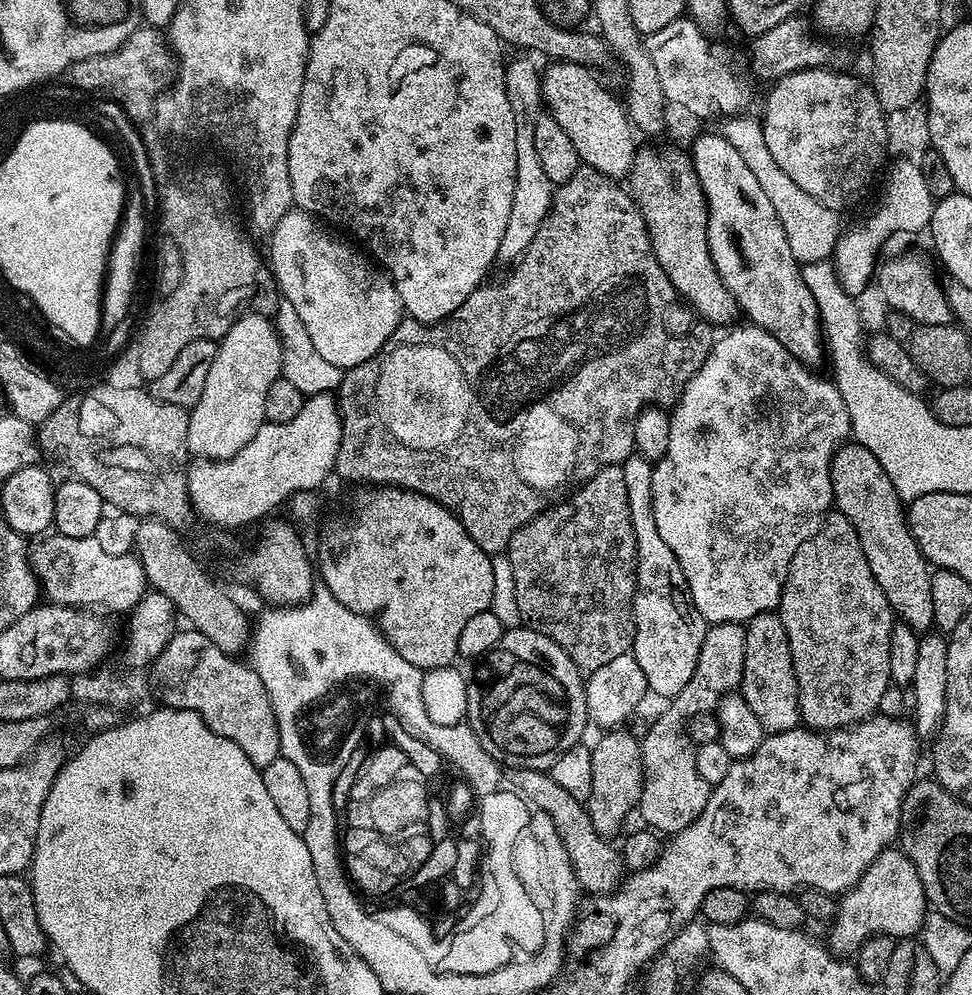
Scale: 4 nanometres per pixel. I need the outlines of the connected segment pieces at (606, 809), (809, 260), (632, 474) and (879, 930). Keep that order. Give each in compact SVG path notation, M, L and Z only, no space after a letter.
M608 730L597 744L591 745L592 784L590 798L586 802L590 822L594 822L594 830L609 838L619 837L624 832L626 814L636 812L640 806L644 789L644 767L640 753L641 741L636 740L624 730Z
M749 114L729 116L723 121L722 135L738 154L742 154L746 166L750 166L754 178L762 186L762 191L770 197L770 203L778 213L778 222L782 222L782 230L786 230L786 242L790 242L790 254L801 266L813 264L822 260L828 260L836 251L836 243L842 231L841 213L833 208L822 206L802 186L798 186L788 175L782 171L782 166L770 158L770 149L766 147L764 126L759 119L756 120Z
M639 454L629 456L622 465L622 482L626 482L626 494L628 495L628 505L630 506L630 522L632 523L634 538L636 539L636 593L634 594L634 602L632 603L632 613L636 619L636 637L632 643L631 655L635 656L638 666L642 666L642 674L646 674L649 693L653 697L656 695L664 696L663 698L671 698L678 694L678 690L682 690L682 686L686 686L686 682L690 682L690 674L694 674L694 670L698 666L698 650L702 650L702 638L710 625L708 621L702 618L702 614L694 606L692 596L688 592L688 583L682 574L682 570L678 566L678 558L674 558L674 552L670 550L670 546L666 546L666 542L662 542L662 534L658 534L658 526L654 523L654 510L652 509L653 467L653 461Z
M889 846L874 858L874 862L870 862L856 885L839 897L836 914L830 921L832 929L826 939L827 947L835 955L848 958L875 936L915 937L923 929L929 911L918 870L914 870L910 858L899 847Z

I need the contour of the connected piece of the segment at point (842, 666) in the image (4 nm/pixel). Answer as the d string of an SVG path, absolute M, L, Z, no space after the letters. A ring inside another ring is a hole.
M829 511L824 517L824 524L798 550L794 550L794 558L790 558L788 573L784 579L784 589L780 595L778 615L782 626L786 630L786 638L790 642L790 654L794 674L798 682L798 706L800 707L801 721L807 727L817 732L833 732L836 728L848 728L852 724L861 724L869 716L877 715L880 703L884 700L888 688L892 684L890 676L890 642L894 627L894 613L890 602L886 602L886 594L882 594L882 586L874 582L874 574L870 574L870 566L866 562L866 554L862 554L862 542L858 542L858 534L854 534L854 526L840 512Z

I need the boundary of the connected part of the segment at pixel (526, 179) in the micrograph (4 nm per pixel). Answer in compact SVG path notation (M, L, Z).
M520 54L517 60L509 59L504 69L504 81L506 82L506 98L510 98L510 106L514 110L514 158L516 159L516 177L514 178L514 202L510 210L510 222L506 222L506 234L502 234L502 246L500 247L499 259L501 261L515 262L520 259L520 255L534 242L534 234L538 234L538 226L548 216L548 211L552 208L552 198L554 195L554 185L550 178L546 178L546 173L542 170L542 162L538 158L538 153L534 150L534 122L542 114L542 97L540 95L540 82L542 79L541 69L536 69L536 64L532 60L527 60L527 55Z

